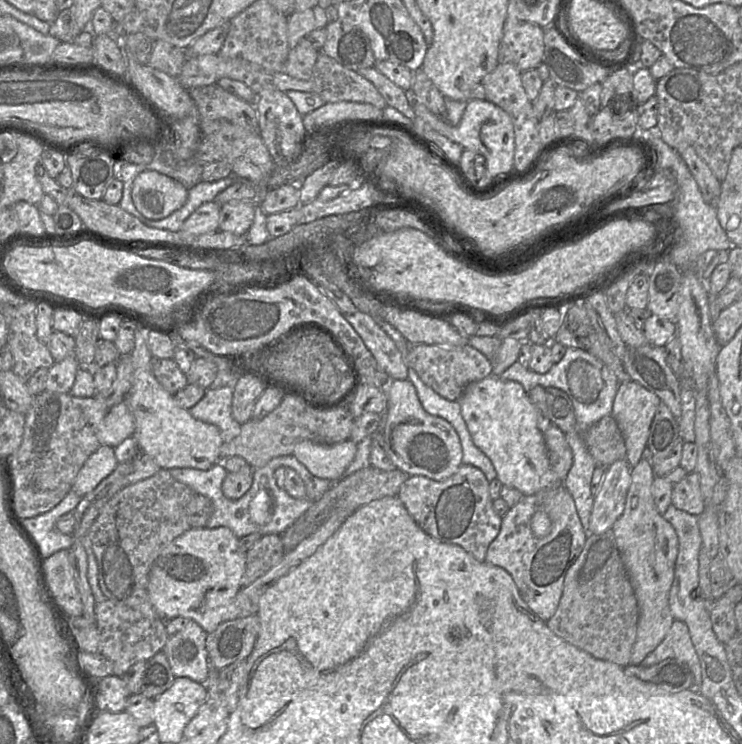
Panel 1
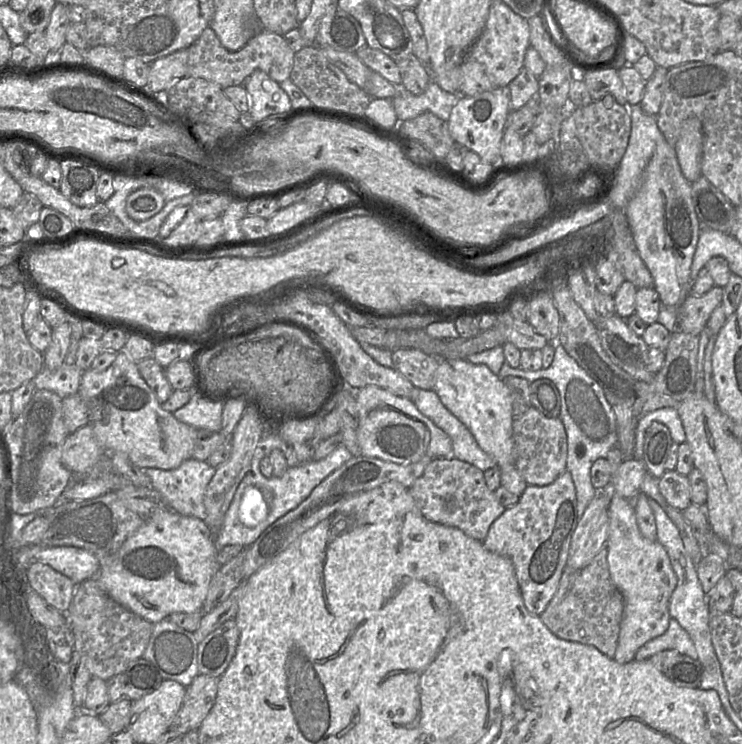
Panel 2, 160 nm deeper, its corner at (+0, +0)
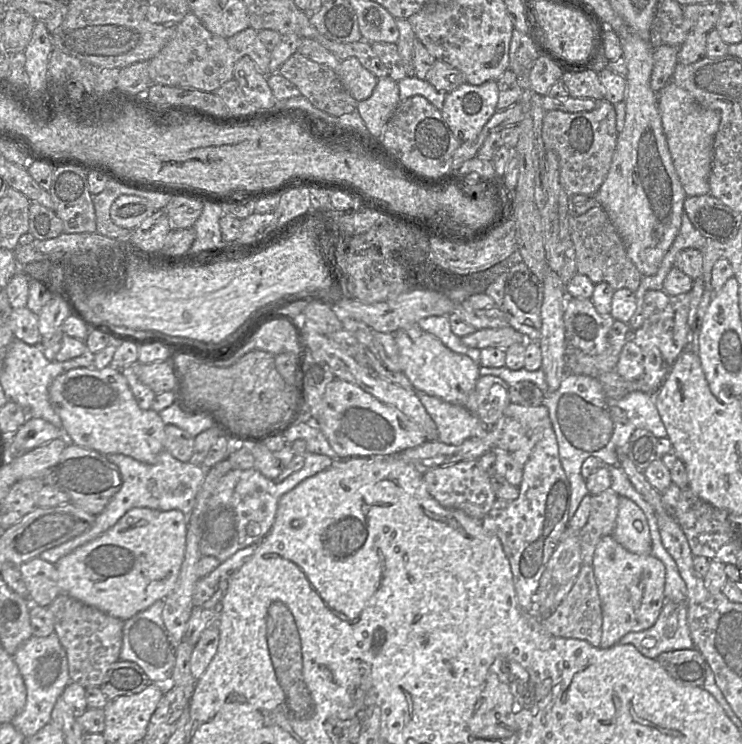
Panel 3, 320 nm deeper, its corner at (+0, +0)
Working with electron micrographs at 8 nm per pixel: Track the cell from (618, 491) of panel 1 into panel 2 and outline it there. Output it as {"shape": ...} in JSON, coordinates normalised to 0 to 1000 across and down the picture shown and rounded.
{"shape":[[[805,660],[772,715],[764,762],[775,766],[787,763],[817,733],[821,710],[819,677],[815,667],[806,667]]]}

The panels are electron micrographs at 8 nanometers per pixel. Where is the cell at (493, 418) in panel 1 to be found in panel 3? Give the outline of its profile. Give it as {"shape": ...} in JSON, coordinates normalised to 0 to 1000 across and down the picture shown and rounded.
{"shape":[[[562,437],[538,442],[528,449],[538,470],[542,500],[561,526],[627,546],[647,507],[646,488],[608,472],[592,456],[567,444]]]}

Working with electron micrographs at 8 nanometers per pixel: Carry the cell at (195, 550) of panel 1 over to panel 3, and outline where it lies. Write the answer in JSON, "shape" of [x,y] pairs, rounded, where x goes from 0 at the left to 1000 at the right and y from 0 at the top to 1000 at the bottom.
{"shape":[[[183,681],[175,684],[160,700],[148,711],[142,714],[127,726],[115,730],[102,737],[98,742],[81,750],[73,759],[78,770],[78,785],[84,796],[109,808],[113,812],[124,815],[151,829],[164,835],[179,829],[182,825],[198,819],[213,806],[221,806],[235,792],[241,776],[244,759],[248,753],[251,738],[251,720],[253,712],[255,695],[241,685],[216,687],[202,683]]]}

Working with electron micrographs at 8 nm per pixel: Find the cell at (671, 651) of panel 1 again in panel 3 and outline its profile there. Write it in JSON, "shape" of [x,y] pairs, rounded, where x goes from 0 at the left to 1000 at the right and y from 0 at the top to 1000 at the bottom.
{"shape":[[[898,806],[879,843],[845,851],[833,864],[853,867],[877,886],[884,886],[894,876],[935,871],[926,837],[925,809]]]}

